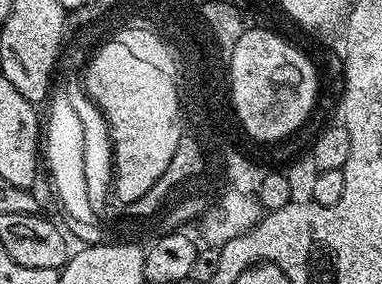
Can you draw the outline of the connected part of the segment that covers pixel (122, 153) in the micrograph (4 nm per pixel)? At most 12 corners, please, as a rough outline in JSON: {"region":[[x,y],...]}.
{"region":[[121,46],[93,64],[114,197],[142,199],[182,136],[167,72]]}

